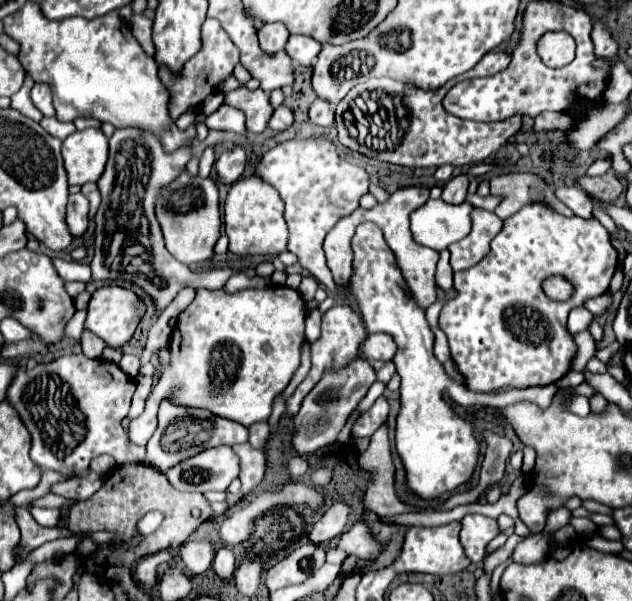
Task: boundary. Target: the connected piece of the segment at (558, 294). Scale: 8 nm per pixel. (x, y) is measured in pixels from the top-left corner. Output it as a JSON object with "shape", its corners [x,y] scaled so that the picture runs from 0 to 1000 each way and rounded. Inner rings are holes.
{"shape":[[[869,461],[862,471],[859,471],[859,481],[862,488],[878,498],[878,501],[894,501],[903,494],[907,488],[907,478],[891,464],[891,461]]]}

